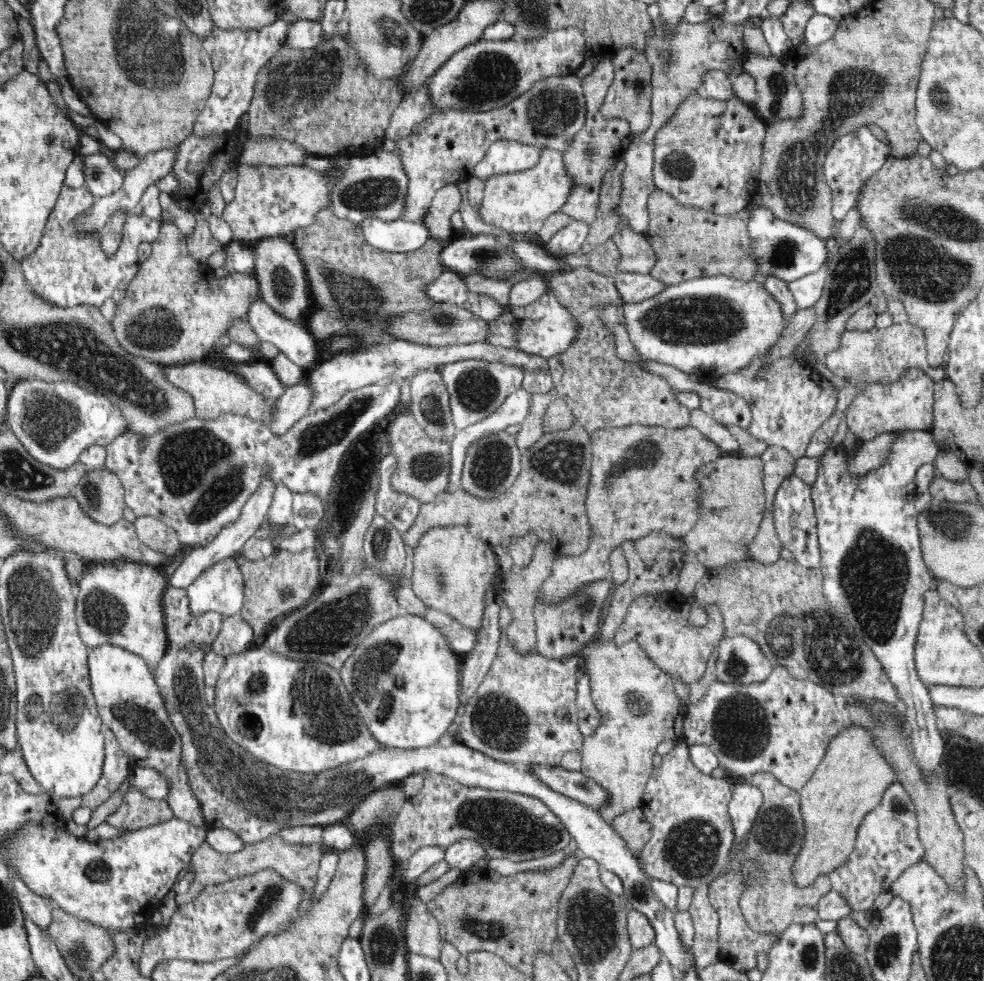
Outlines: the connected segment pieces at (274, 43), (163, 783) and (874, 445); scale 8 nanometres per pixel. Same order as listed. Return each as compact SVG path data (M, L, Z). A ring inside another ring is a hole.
M288 14L286 19L276 16L276 20L272 24L264 26L260 30L251 30L251 28L224 30L216 26L212 28L210 36L206 40L202 40L202 45L212 60L213 87L196 122L194 122L192 135L209 139L218 133L230 132L235 128L238 118L251 105L250 100L252 100L254 84L256 84L256 74L285 44L287 32L295 20L293 15Z
M133 765L131 776L128 779L129 788L137 788L148 798L165 799L171 787L165 774L146 766Z
M883 433L866 441L866 446L858 449L856 456L848 462L848 473L852 473L854 477L864 477L881 468L889 458L888 452L894 444L894 433Z

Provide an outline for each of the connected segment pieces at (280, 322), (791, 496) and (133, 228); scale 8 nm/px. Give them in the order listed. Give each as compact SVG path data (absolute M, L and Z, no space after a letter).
M259 297L250 304L248 322L262 342L269 342L303 371L318 366L320 343L306 327L279 316Z
M787 477L774 494L774 526L778 539L784 548L792 552L794 561L806 568L818 567L820 564L820 544L817 532L817 518L810 495L810 485L798 477Z
M85 185L77 189L63 186L56 206L49 214L41 241L36 250L21 260L21 267L30 288L44 300L62 308L86 304L100 308L108 298L120 304L126 296L128 284L138 274L138 246L154 242L159 235L159 221L130 214L125 218L122 240L114 256L106 256L100 248L100 233L76 231L76 215L86 212L98 201Z

